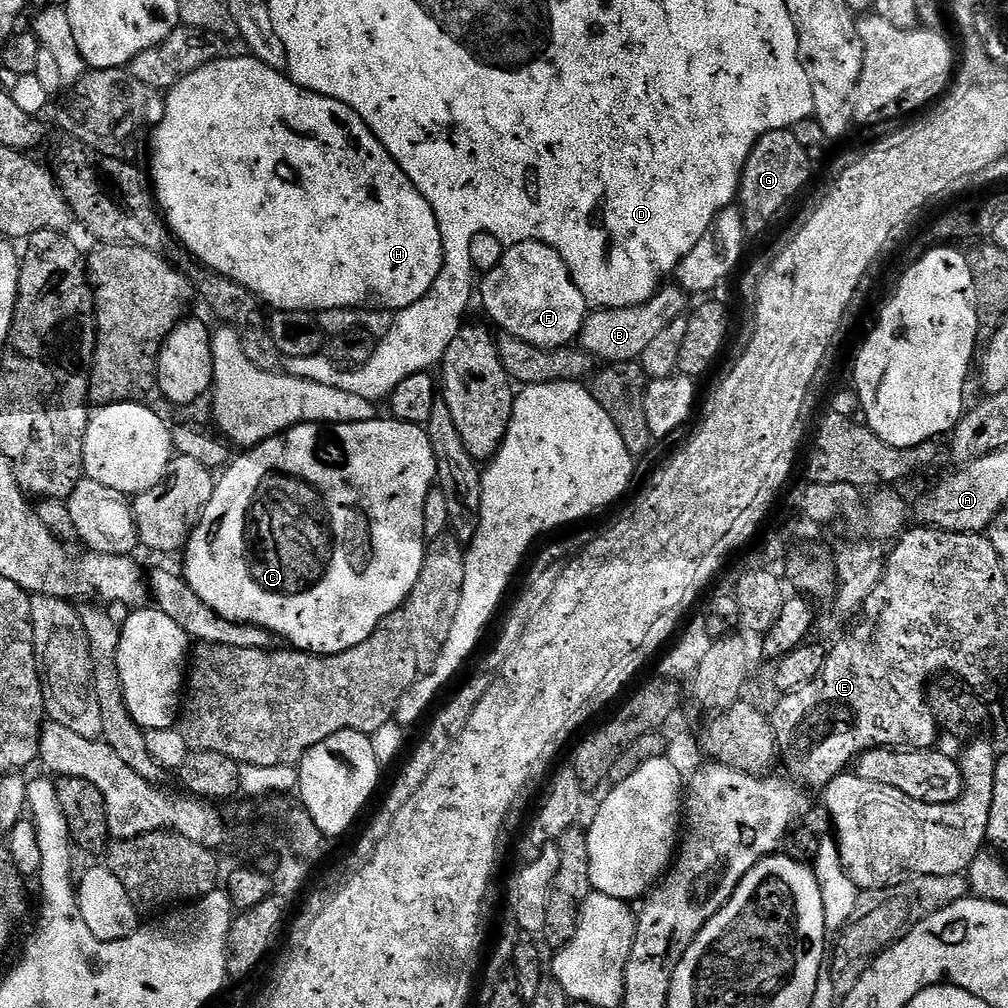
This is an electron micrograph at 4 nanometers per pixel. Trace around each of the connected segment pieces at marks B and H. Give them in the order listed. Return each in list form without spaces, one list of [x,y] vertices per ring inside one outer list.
[[[676,286],[661,287],[651,299],[638,307],[597,309],[591,311],[580,330],[579,347],[604,364],[637,361],[643,357],[650,342],[671,327],[681,315],[687,313],[689,295]]]
[[[251,54],[243,55],[229,55],[186,74],[176,85],[167,89],[164,96],[164,117],[151,133],[150,179],[168,231],[192,255],[193,261],[203,264],[210,272],[241,284],[256,296],[257,301],[272,310],[319,314],[335,308],[385,308],[389,314],[395,314],[418,302],[430,291],[444,265],[442,234],[430,202],[422,198],[414,182],[410,182],[398,162],[394,162],[386,146],[382,146],[370,126],[366,126],[366,122],[362,122],[350,106],[329,96],[310,92],[284,72],[266,66]]]

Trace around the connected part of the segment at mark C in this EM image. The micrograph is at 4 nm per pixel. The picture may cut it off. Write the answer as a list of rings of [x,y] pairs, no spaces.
[[[377,418],[366,422],[349,424],[295,424],[278,436],[257,444],[239,453],[241,456],[231,461],[219,473],[216,489],[200,516],[200,521],[192,530],[187,548],[183,549],[184,581],[220,616],[234,622],[253,624],[265,628],[273,637],[289,640],[293,649],[310,652],[314,656],[329,656],[350,650],[370,634],[394,610],[406,602],[418,574],[422,574],[422,562],[426,551],[426,539],[423,530],[423,507],[427,495],[432,492],[436,479],[436,455],[434,446],[428,437],[427,427],[419,424],[407,424],[391,418]]]

